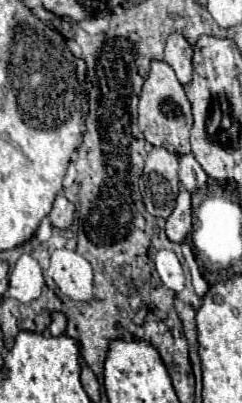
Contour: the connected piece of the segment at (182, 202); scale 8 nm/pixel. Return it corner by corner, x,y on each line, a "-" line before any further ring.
181,188
177,196
177,206
167,218
165,234
171,242
183,244
189,232
191,232
191,194
185,188

